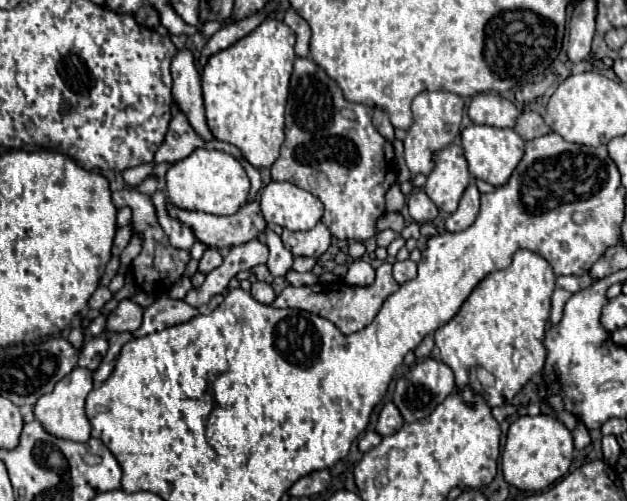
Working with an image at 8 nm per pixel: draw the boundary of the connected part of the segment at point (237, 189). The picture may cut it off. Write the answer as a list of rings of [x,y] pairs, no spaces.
[[[195,149],[185,159],[173,163],[167,171],[167,199],[181,209],[203,211],[211,215],[233,215],[249,195],[249,177],[241,163],[229,153],[215,149]]]

